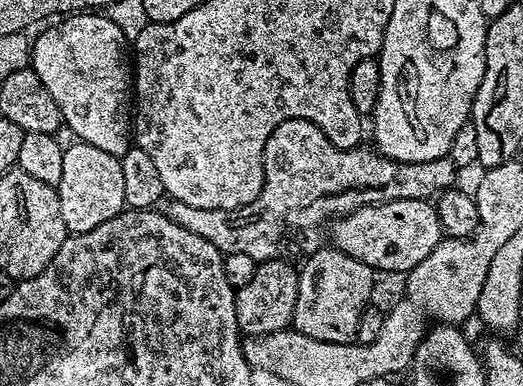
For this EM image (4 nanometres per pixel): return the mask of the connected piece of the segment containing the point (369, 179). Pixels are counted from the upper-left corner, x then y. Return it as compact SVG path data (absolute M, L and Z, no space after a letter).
M286 119L266 139L264 186L250 203L241 209L199 209L168 199L162 211L186 231L214 243L220 253L250 255L259 263L315 253L322 245L320 228L363 205L390 200L427 201L457 184L458 170L451 156L408 163L384 157L375 148L364 148L339 149L314 123Z

